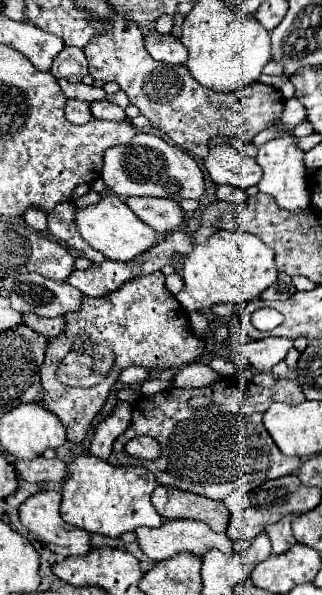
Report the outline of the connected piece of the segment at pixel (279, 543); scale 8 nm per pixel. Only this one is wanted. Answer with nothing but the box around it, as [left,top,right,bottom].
[265,514,297,554]

